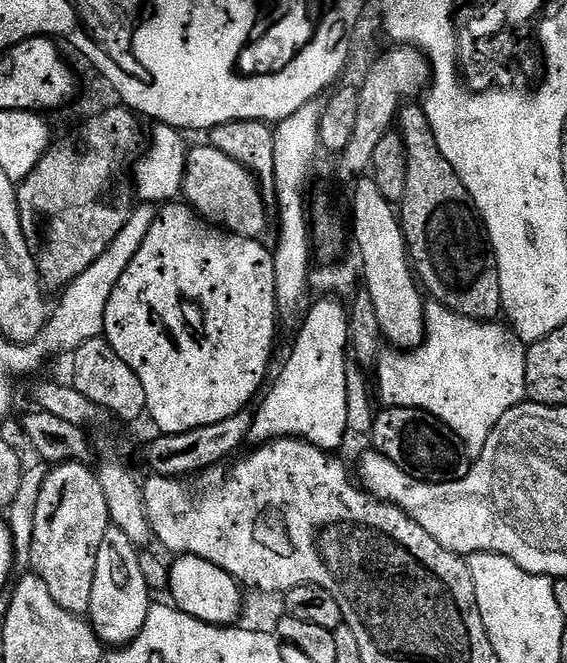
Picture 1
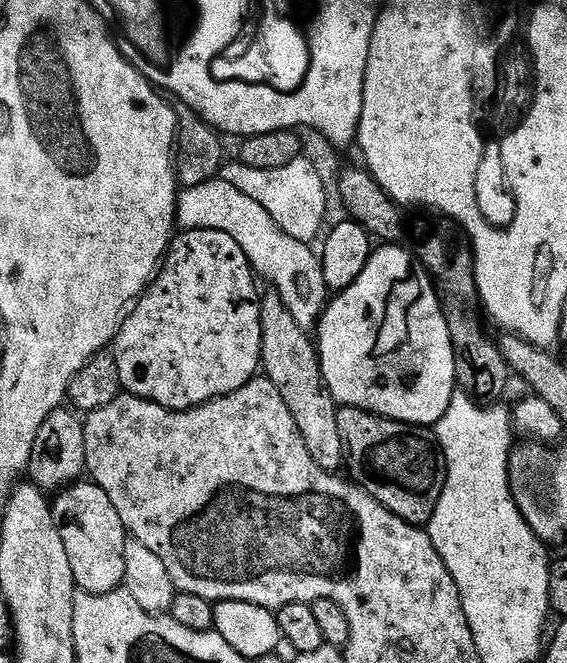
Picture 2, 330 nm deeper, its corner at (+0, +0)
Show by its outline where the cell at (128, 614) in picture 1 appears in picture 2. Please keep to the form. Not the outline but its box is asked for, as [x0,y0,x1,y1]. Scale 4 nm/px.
[52,482,126,596]

